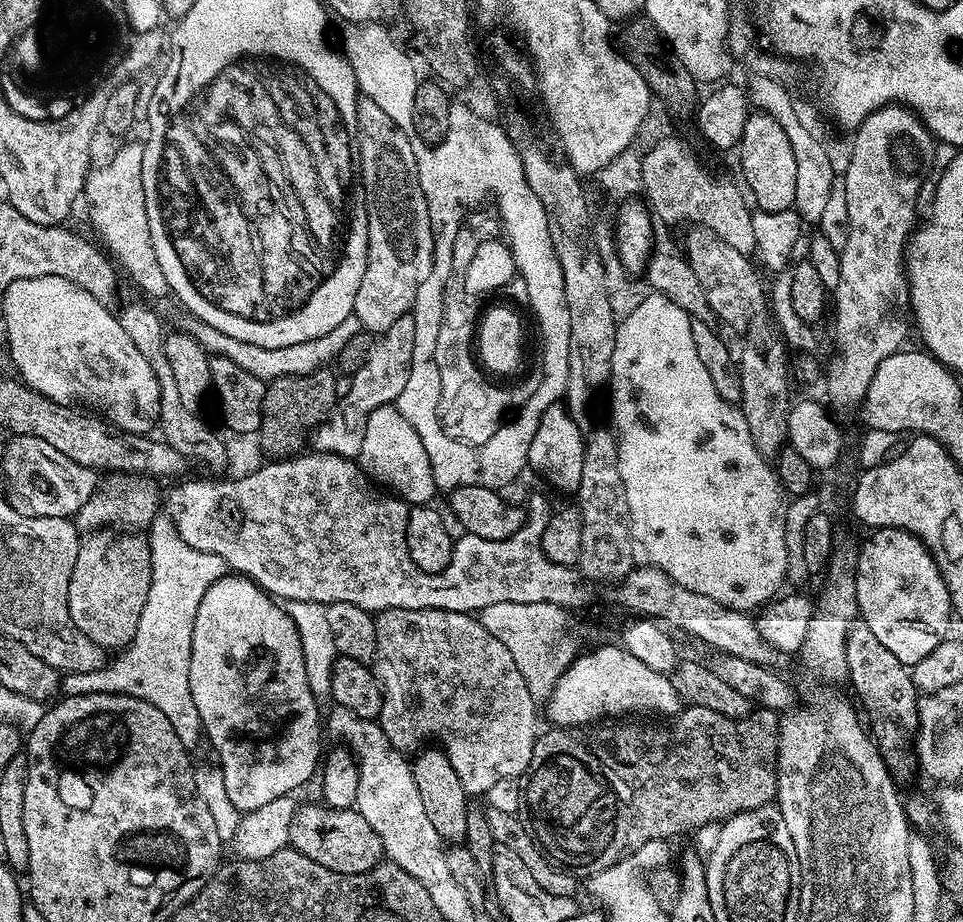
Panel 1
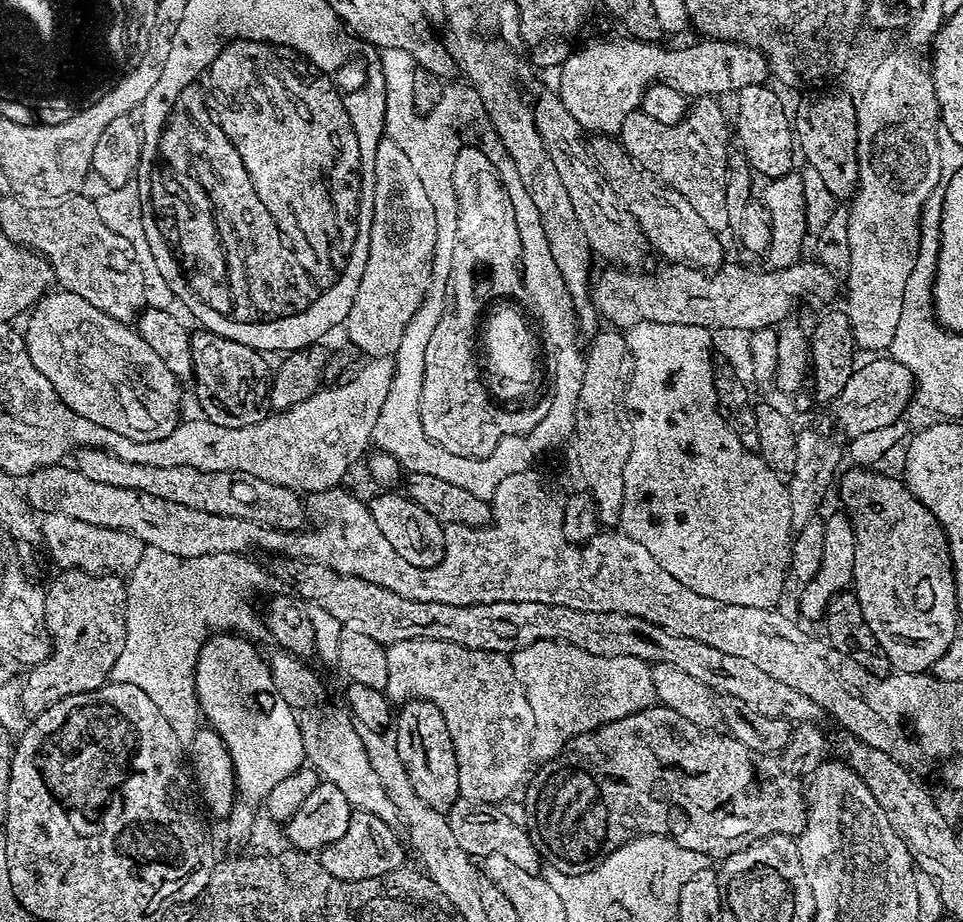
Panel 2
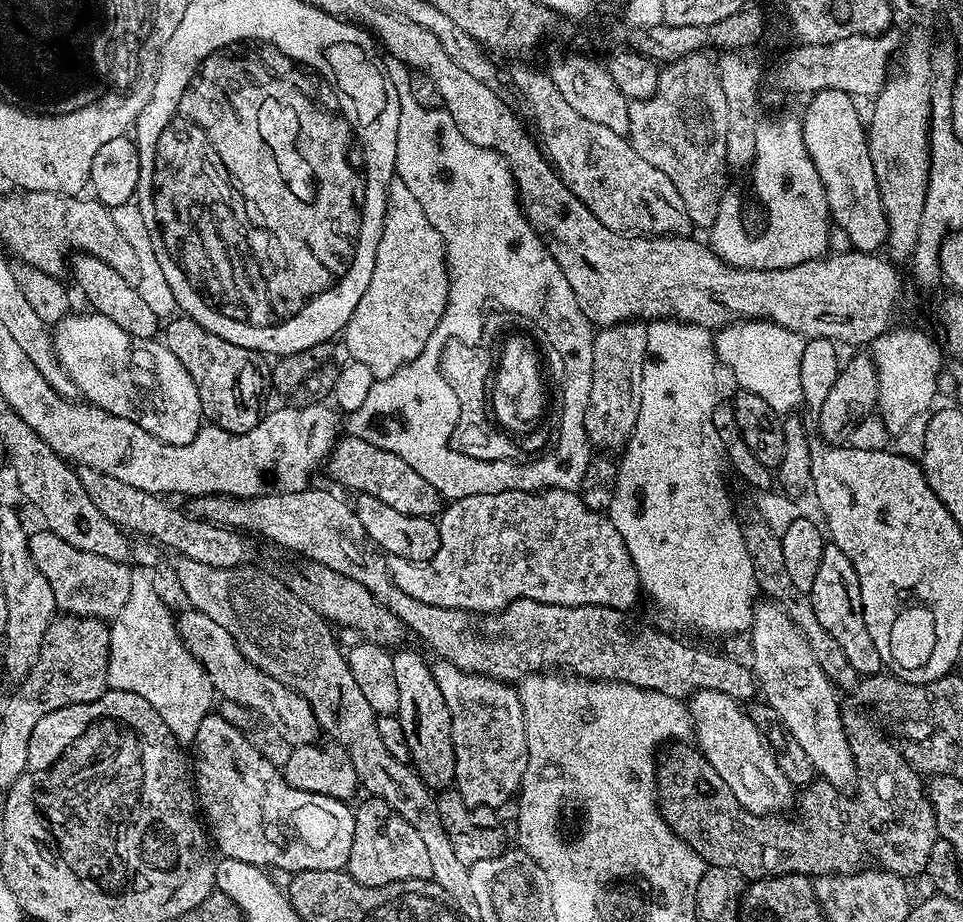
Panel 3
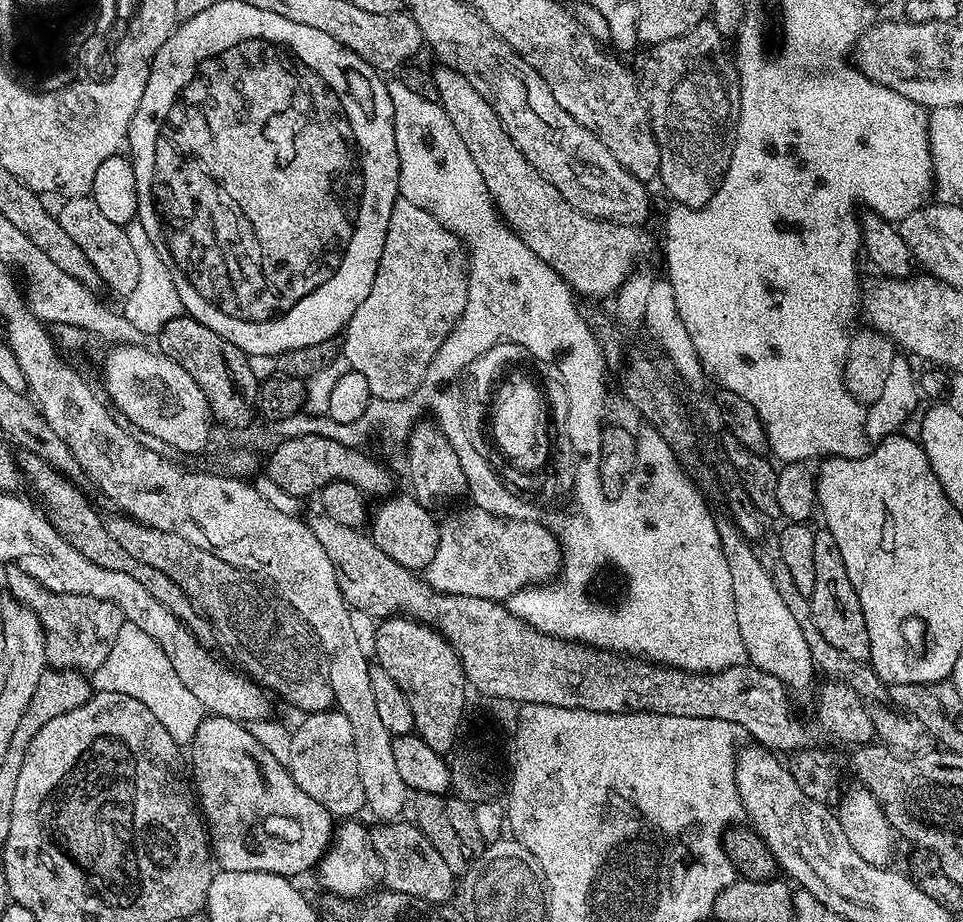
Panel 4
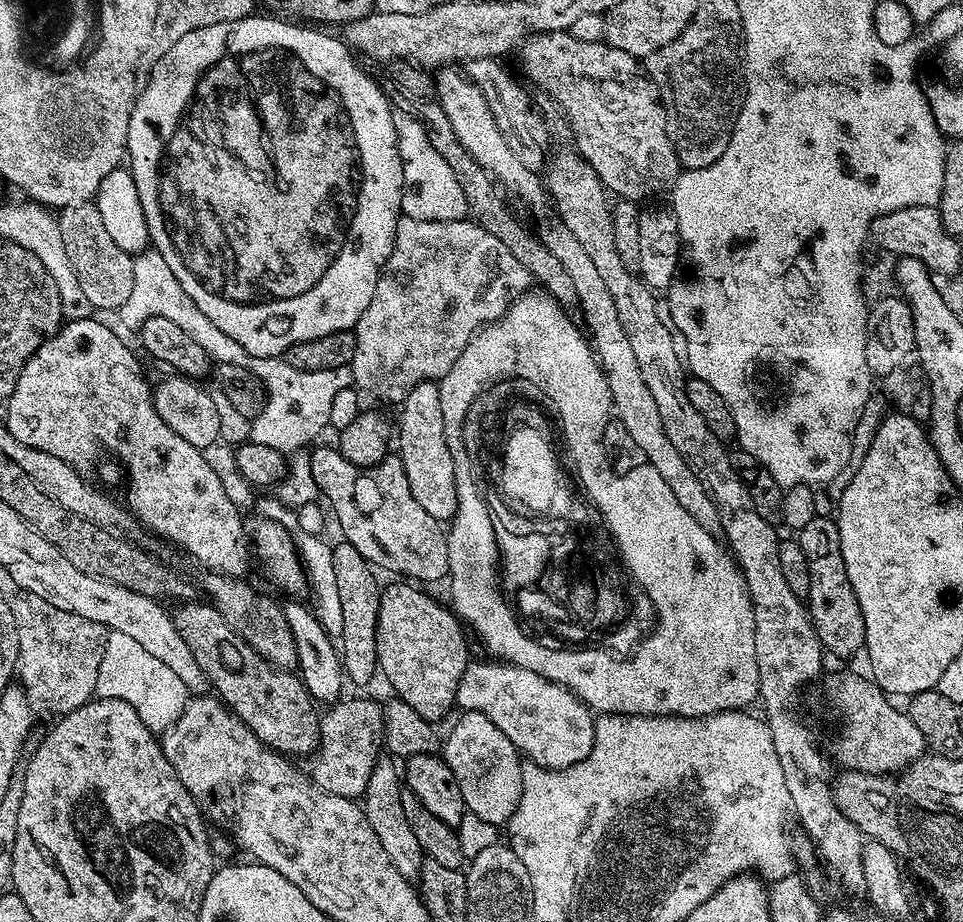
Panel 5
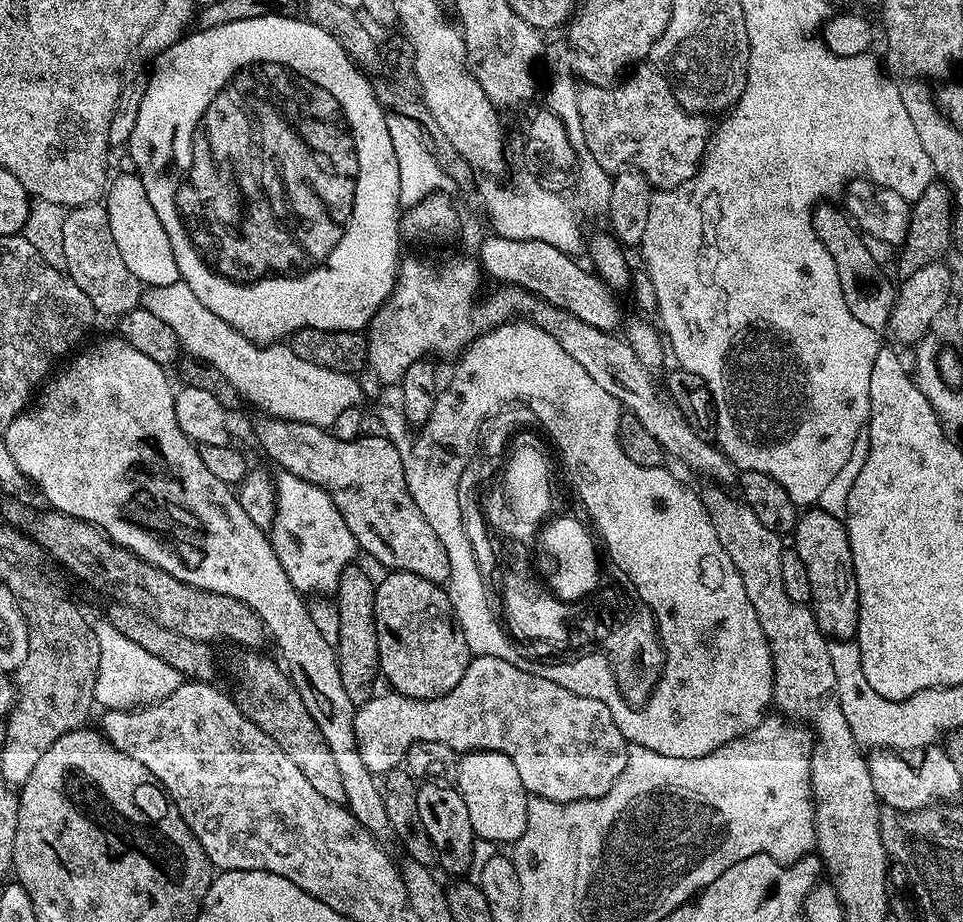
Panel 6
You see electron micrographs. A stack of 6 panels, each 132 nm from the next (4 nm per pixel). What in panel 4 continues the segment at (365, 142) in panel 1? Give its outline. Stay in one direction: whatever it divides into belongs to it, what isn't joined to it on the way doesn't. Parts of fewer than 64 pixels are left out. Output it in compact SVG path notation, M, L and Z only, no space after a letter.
M397 198L394 202L394 210L390 214L390 226L385 232L386 242L382 246L382 258L378 266L378 274L374 274L374 286L370 286L370 294L366 298L366 302L362 302L362 306L358 306L358 310L350 318L347 328L342 333L342 354L348 360L349 369L357 371L358 374L362 374L366 378L371 395L375 399L405 400L420 385L423 385L424 376L428 373L428 368L431 367L432 360L438 354L442 342L446 342L450 330L454 330L454 326L462 318L462 310L466 310L466 302L468 301L468 253L464 247L464 241L459 240L449 228L439 224L429 212L422 210L422 206L414 206L414 202L403 198Z

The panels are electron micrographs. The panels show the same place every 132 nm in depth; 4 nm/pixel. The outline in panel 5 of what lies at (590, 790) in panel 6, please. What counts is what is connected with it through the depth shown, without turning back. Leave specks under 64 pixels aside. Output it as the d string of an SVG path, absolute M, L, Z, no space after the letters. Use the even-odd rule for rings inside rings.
M480 660L477 662L469 663L468 669L462 674L460 679L460 689L456 695L455 707L465 712L478 711L490 718L491 722L494 722L498 729L502 730L502 733L506 734L507 738L510 738L510 742L514 744L517 750L523 754L527 759L531 761L533 765L546 768L549 770L559 770L562 768L569 768L574 766L578 762L582 762L590 754L590 750L594 746L594 730L596 729L596 722L594 719L594 713L591 708L588 707L584 701L576 697L576 693L570 691L568 688L563 688L562 685L556 684L553 680L548 680L544 676L534 674L534 670L526 670L525 668L519 668L516 664L509 664L507 662L496 662L498 664L491 664L488 660ZM337 699L329 707L333 708L325 716L323 713L319 717L320 744L311 761L313 764L310 775L322 791L347 800L356 800L363 797L366 782L370 782L370 774L382 752L384 710L372 700L344 699Z

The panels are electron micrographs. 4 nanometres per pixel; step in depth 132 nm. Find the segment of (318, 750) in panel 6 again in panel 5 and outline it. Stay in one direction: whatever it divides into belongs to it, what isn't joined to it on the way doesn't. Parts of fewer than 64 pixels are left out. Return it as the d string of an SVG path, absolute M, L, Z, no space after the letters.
M181 603L177 607L180 609L172 616L172 625L178 630L178 634L182 634L182 642L190 646L194 662L198 662L200 669L207 674L208 683L214 689L215 695L231 708L232 715L240 717L240 721L273 752L279 752L288 758L311 757L320 744L320 722L318 711L316 712L317 705L306 690L304 681L295 671L275 668L261 658L241 636L237 636L226 618L222 618L222 614L211 603L196 603Z

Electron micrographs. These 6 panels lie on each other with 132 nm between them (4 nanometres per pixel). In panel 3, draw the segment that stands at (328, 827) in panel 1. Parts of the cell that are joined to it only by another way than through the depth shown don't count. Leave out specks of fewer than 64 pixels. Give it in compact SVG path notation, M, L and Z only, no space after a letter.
M365 795L354 811L354 842L346 870L362 886L386 886L403 880L426 880L431 877L430 857L418 830L377 796Z

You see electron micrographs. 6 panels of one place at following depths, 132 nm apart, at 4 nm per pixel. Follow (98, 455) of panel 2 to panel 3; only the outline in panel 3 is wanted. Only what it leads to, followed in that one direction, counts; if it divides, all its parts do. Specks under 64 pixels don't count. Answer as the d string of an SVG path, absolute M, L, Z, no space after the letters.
M309 486L300 492L271 492L268 496L197 496L191 501L190 512L191 515L209 520L212 524L219 524L222 528L258 532L288 552L301 552L305 561L326 566L346 578L354 578L354 582L362 582L362 586L370 590L372 597L382 606L386 606L390 614L398 617L414 636L421 636L437 652L440 660L448 660L467 672L476 672L480 676L505 682L519 682L533 672L567 670L584 678L616 680L619 684L654 690L658 694L673 696L675 700L684 700L702 690L722 691L739 702L751 701L757 695L756 678L747 663L739 664L732 657L723 656L720 652L707 652L704 648L683 644L682 641L635 620L632 614L619 608L607 608L597 604L571 608L533 600L516 600L495 614L485 615L484 632L479 632L476 629L477 617L471 612L430 606L426 602L418 602L418 598L402 594L402 590L398 590L398 586L394 586L390 578L385 557L374 550L368 535L365 534L353 505L349 501L347 504L342 497L335 496L324 488L316 487Z

